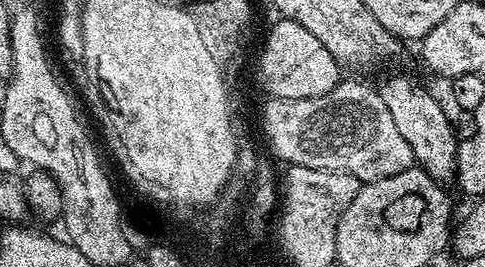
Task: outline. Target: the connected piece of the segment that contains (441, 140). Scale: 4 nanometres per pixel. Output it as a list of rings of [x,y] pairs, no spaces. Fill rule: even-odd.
[[[393,75],[379,87],[383,105],[391,112],[399,133],[411,145],[411,153],[416,166],[426,171],[432,179],[438,181],[452,180],[457,173],[457,144],[459,135],[453,132],[453,123],[441,103],[425,87],[420,87],[413,79],[405,75]]]

